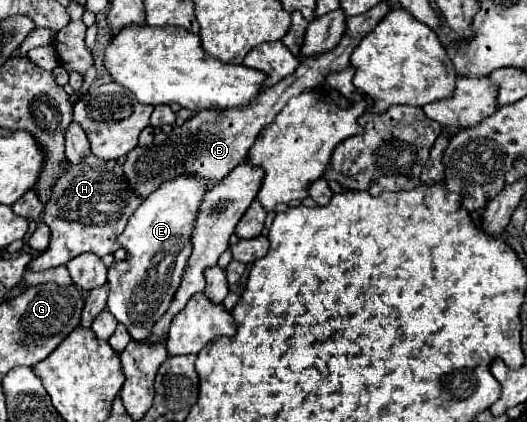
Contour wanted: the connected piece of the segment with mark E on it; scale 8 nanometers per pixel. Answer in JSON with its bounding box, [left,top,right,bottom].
[107,176,205,342]

